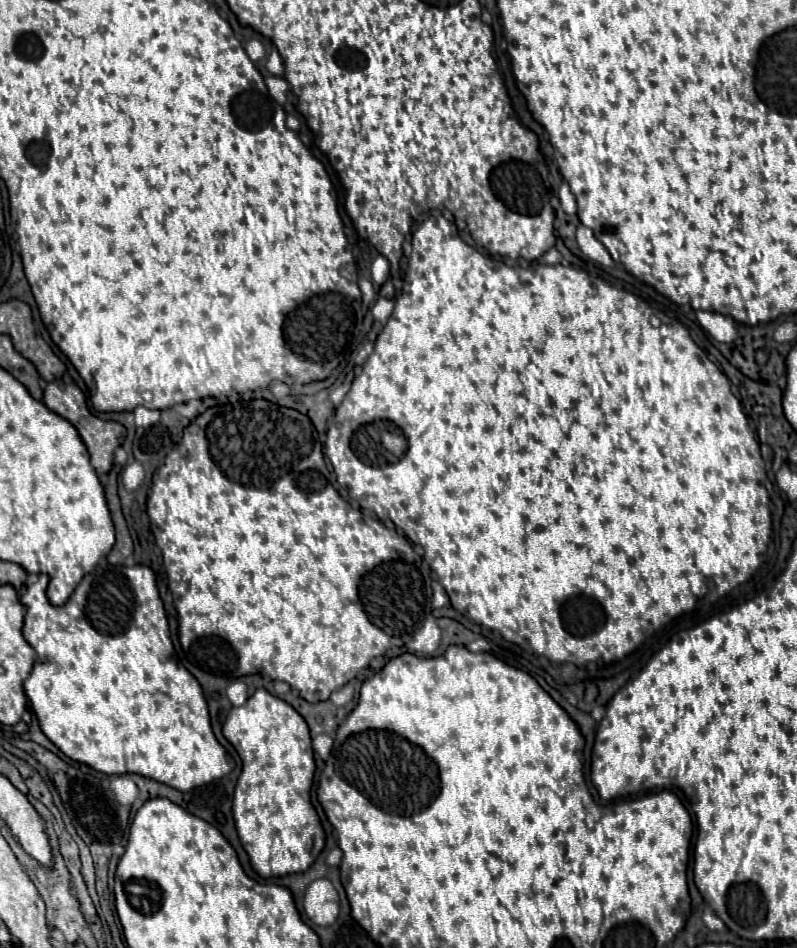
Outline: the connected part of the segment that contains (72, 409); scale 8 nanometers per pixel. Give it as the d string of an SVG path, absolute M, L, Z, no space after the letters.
M50 382L46 388L44 388L44 400L42 400L52 412L56 412L58 416L66 418L68 422L74 424L74 428L78 430L82 442L86 444L88 448L88 454L90 454L90 464L94 466L96 474L106 474L110 468L112 468L112 460L114 460L114 450L120 446L126 430L122 424L118 422L106 422L106 420L100 420L98 416L94 416L86 404L86 398L84 398L84 392L76 386L76 384L68 384L68 386L60 386L58 382Z

